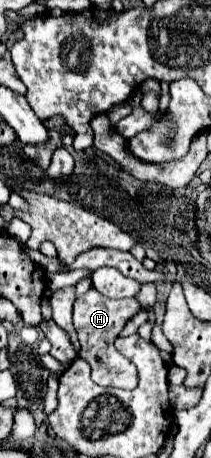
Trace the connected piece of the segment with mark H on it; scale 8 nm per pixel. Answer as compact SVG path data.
M93 287L81 295L75 301L73 309L73 325L79 335L81 351L79 357L85 359L91 365L91 379L101 387L119 387L119 389L135 389L137 385L137 367L125 359L123 355L117 355L117 349L113 347L115 337L123 329L123 325L141 311L139 303L131 299L107 299L101 293L97 293Z

